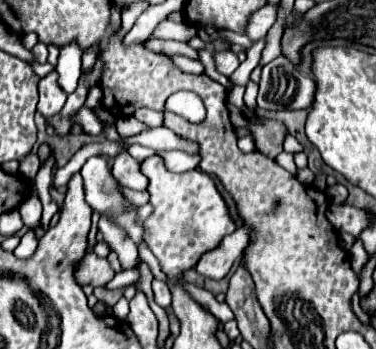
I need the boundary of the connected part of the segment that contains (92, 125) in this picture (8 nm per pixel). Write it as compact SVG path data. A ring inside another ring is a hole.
M85 106L77 110L77 114L75 114L73 120L71 120L71 126L81 126L83 134L91 134L91 136L97 136L97 134L103 132L101 122L99 122L99 118L95 116L95 112L89 110L89 108L85 108Z

